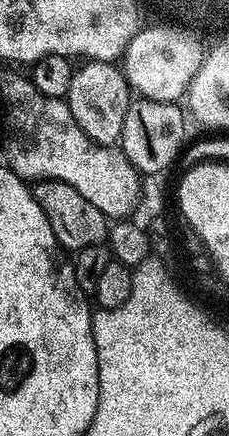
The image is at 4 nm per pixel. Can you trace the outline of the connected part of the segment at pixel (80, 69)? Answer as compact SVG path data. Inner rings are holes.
M83 61L74 71L72 88L68 88L64 100L69 104L76 124L93 142L101 146L114 146L121 139L132 91L125 73L114 62Z

